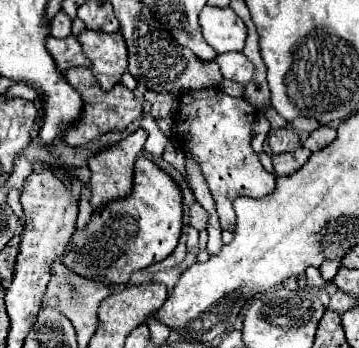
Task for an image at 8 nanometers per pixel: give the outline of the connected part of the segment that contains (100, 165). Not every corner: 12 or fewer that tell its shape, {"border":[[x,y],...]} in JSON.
{"border":[[143,128],[89,158],[91,206],[125,198]]}

